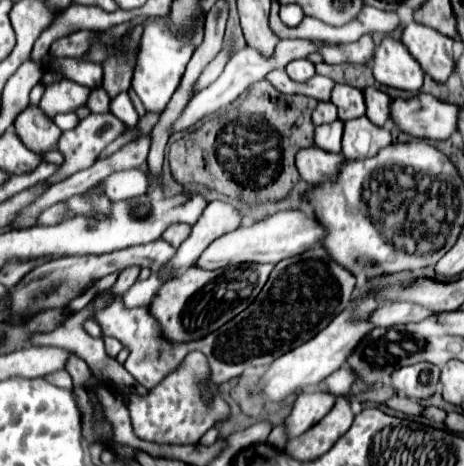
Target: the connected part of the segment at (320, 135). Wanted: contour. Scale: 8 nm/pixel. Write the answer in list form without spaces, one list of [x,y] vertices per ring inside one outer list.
[[[342,121],[320,125],[320,127],[316,127],[316,135],[314,135],[316,147],[330,151],[330,153],[340,153],[342,135],[344,135],[344,123]]]

